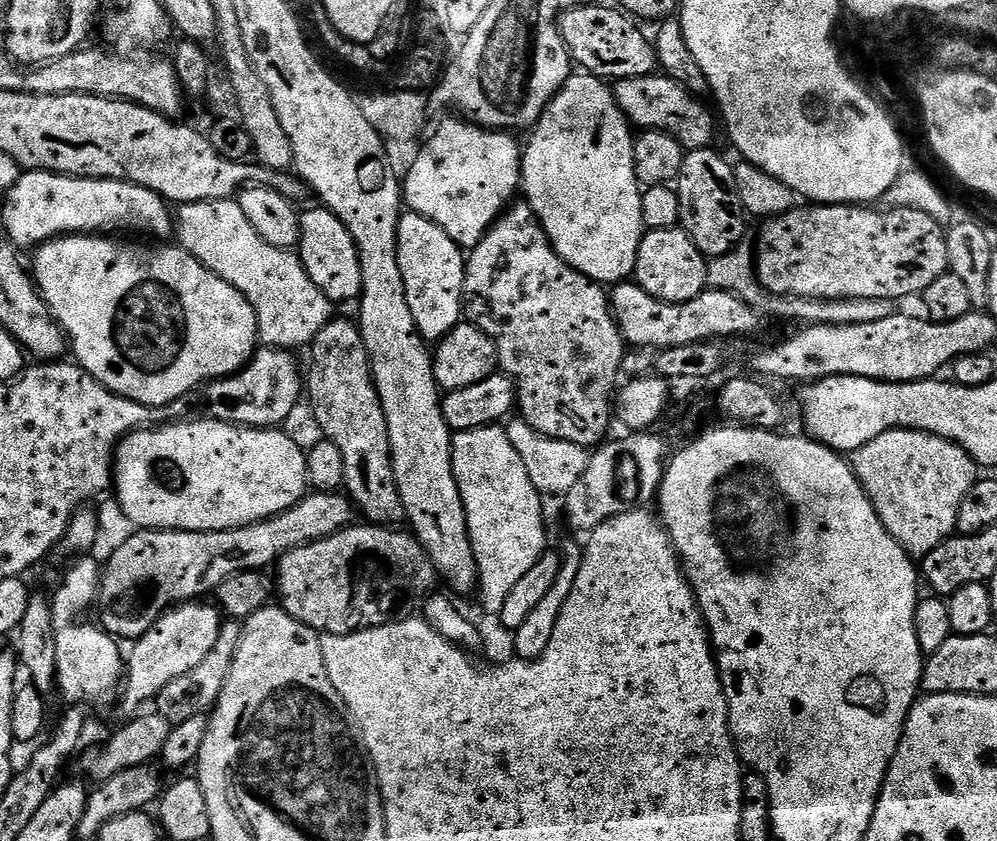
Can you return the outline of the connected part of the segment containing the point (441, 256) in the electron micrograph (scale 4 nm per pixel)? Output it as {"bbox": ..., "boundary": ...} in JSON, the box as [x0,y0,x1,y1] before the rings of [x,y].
{"bbox":[396,210,465,342],"boundary":[[[411,210],[401,215],[396,227],[396,253],[416,329],[425,341],[438,342],[462,320],[465,253],[446,230]]]}

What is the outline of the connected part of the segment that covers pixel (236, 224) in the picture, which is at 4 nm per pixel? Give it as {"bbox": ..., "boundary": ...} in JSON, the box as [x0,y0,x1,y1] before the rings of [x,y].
{"bbox":[174,200,333,350],"boundary":[[[203,200],[179,205],[174,220],[174,236],[179,247],[202,262],[218,278],[243,294],[254,306],[256,330],[261,345],[271,349],[295,350],[311,345],[312,339],[333,315],[332,301],[310,282],[304,264],[295,251],[270,246],[250,226],[239,203],[230,200]]]}

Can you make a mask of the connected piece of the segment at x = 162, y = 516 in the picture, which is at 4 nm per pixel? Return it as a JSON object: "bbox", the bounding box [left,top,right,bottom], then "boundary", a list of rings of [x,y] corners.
{"bbox":[114,418,309,532],"boundary":[[[205,418],[206,420],[184,420],[181,424],[161,423],[159,426],[145,426],[135,432],[129,432],[116,446],[114,453],[114,494],[119,501],[126,517],[140,530],[163,530],[172,528],[175,532],[221,532],[231,528],[241,528],[247,524],[257,524],[260,520],[269,520],[293,508],[298,501],[304,499],[309,491],[308,458],[305,449],[299,448],[279,427],[241,427],[239,424],[228,423],[227,420]]]}

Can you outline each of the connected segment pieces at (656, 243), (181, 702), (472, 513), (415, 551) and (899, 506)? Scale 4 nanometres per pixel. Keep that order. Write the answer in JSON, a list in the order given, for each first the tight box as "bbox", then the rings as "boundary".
[{"bbox":[634,228,709,304],"boundary":[[[683,228],[648,230],[638,246],[634,280],[642,290],[646,290],[646,294],[667,304],[681,304],[698,298],[709,287],[708,266],[709,261]]]},{"bbox":[154,618,242,726],"boundary":[[[228,618],[221,623],[218,642],[214,642],[214,650],[210,650],[210,654],[206,654],[206,658],[202,658],[202,662],[198,662],[194,670],[186,670],[186,674],[162,686],[154,701],[155,711],[159,716],[166,718],[169,724],[175,726],[195,716],[211,713],[216,707],[216,700],[222,692],[222,686],[230,674],[230,666],[234,662],[241,631],[242,624],[239,620]]]},{"bbox":[452,427,549,614],"boundary":[[[503,427],[475,428],[457,432],[452,437],[452,473],[458,482],[462,502],[468,519],[468,533],[478,566],[478,597],[486,611],[498,614],[506,603],[510,590],[538,562],[540,555],[549,547],[548,532],[544,529],[544,508],[540,505],[542,493],[530,482],[526,465],[510,443]]]},{"bbox":[274,522,438,636],"boundary":[[[367,522],[361,523],[361,528],[357,526],[349,526],[341,528],[332,536],[327,536],[321,540],[314,541],[313,544],[303,544],[301,548],[294,548],[281,556],[278,561],[278,567],[274,572],[274,584],[278,589],[278,596],[281,596],[282,607],[285,612],[289,612],[294,619],[302,622],[306,626],[310,626],[314,631],[327,634],[329,636],[349,636],[352,632],[360,632],[364,628],[381,628],[384,624],[391,624],[403,617],[407,608],[412,608],[421,603],[437,587],[438,577],[436,568],[428,560],[428,556],[424,553],[424,548],[417,542],[416,537],[412,535],[411,531],[401,529],[396,526],[381,526],[379,524],[369,524]]]},{"bbox":[850,428,978,558],"boundary":[[[890,428],[888,431],[878,434],[873,440],[866,442],[866,446],[862,446],[857,452],[851,453],[850,463],[854,474],[860,479],[860,485],[866,490],[866,494],[870,498],[870,502],[882,522],[882,526],[886,526],[886,530],[900,543],[902,550],[906,550],[909,556],[913,558],[923,558],[934,546],[938,546],[956,532],[960,500],[966,498],[966,490],[970,490],[970,486],[974,486],[974,482],[978,478],[978,472],[976,472],[978,471],[978,465],[966,450],[962,450],[962,446],[958,446],[953,440],[935,436],[930,432],[916,432],[913,428]]]}]

